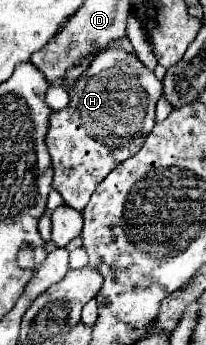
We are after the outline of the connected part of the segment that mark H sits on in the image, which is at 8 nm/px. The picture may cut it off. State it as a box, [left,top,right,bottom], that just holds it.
[47,48,163,210]

